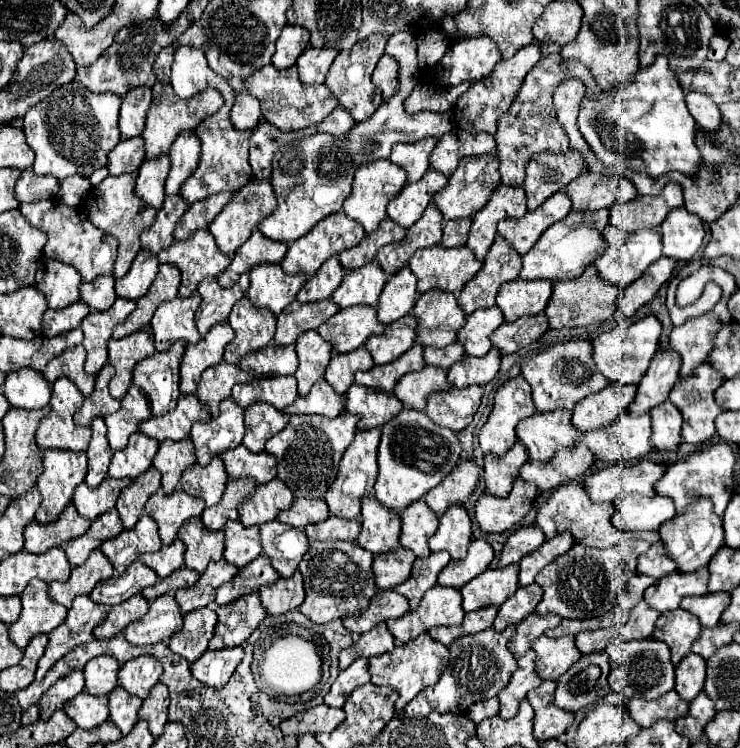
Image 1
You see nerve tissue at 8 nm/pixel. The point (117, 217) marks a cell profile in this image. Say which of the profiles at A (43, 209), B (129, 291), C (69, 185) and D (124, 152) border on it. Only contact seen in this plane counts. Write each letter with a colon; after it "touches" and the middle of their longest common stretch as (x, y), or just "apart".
A: touches (104, 232)
B: touches (130, 265)
C: touches (86, 197)
D: touches (122, 174)

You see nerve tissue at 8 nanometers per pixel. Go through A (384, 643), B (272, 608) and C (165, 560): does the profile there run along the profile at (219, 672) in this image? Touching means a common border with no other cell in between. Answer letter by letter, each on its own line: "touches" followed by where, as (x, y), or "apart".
A: apart
B: apart
C: apart

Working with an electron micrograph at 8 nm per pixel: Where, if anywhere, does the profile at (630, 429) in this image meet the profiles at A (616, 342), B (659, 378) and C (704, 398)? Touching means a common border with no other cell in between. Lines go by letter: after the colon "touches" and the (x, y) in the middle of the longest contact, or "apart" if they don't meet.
A: apart
B: touches (636, 416)
C: apart

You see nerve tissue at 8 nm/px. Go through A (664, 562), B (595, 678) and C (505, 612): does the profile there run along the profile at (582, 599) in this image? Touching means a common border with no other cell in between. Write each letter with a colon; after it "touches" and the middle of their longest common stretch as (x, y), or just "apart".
A: touches (639, 556)
B: apart
C: touches (542, 594)

